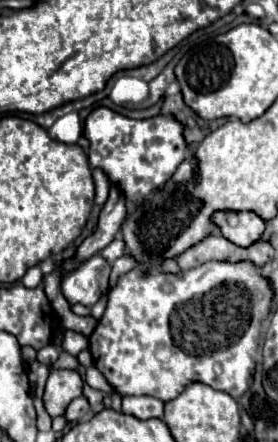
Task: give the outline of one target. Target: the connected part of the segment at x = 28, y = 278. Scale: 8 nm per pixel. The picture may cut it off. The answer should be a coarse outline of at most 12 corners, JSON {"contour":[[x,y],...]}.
{"contour":[[38,266],[22,276],[26,288],[42,284],[42,270]]}

